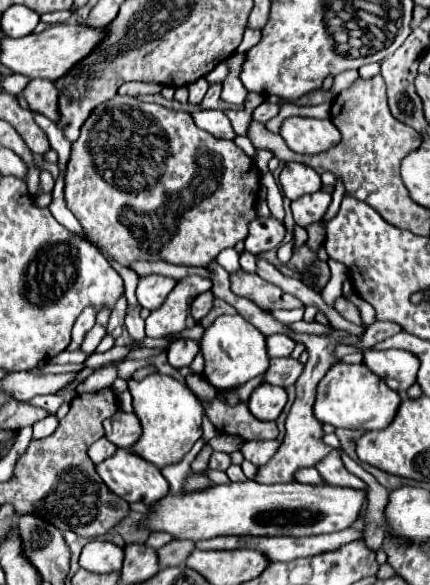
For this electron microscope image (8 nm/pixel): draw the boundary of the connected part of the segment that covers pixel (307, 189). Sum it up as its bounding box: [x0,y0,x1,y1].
[278,162,322,200]

